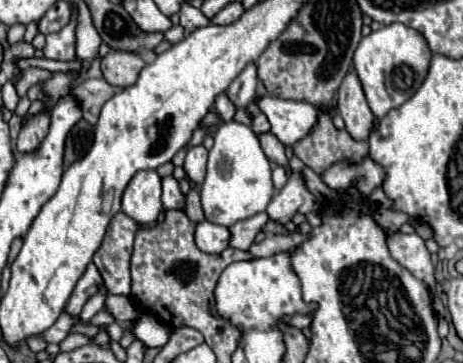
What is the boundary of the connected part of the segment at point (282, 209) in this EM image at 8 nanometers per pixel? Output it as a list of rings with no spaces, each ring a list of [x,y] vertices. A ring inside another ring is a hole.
[[[298,157],[290,159],[292,175],[288,177],[288,183],[284,185],[284,189],[272,197],[266,209],[268,217],[278,225],[286,225],[288,221],[292,221],[294,213],[310,213],[320,209],[320,201],[304,187],[304,181],[300,175],[302,167],[304,163]]]

